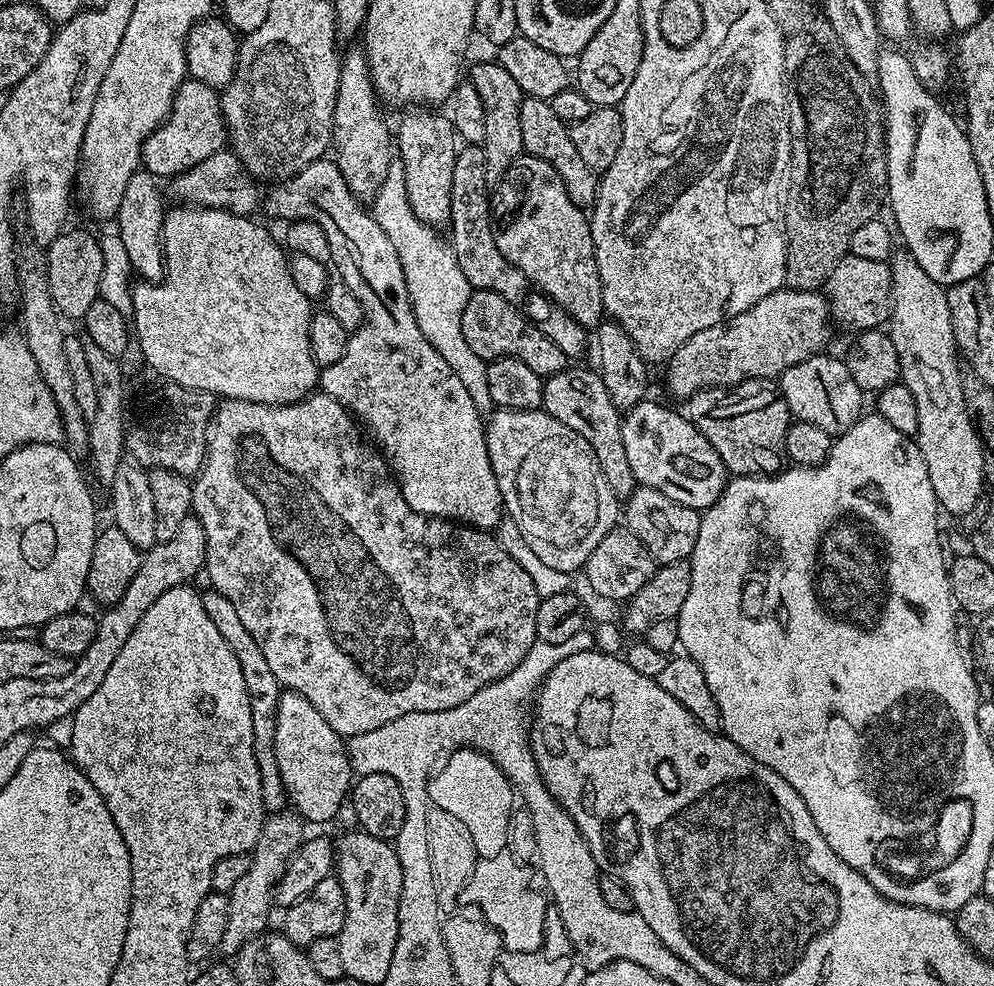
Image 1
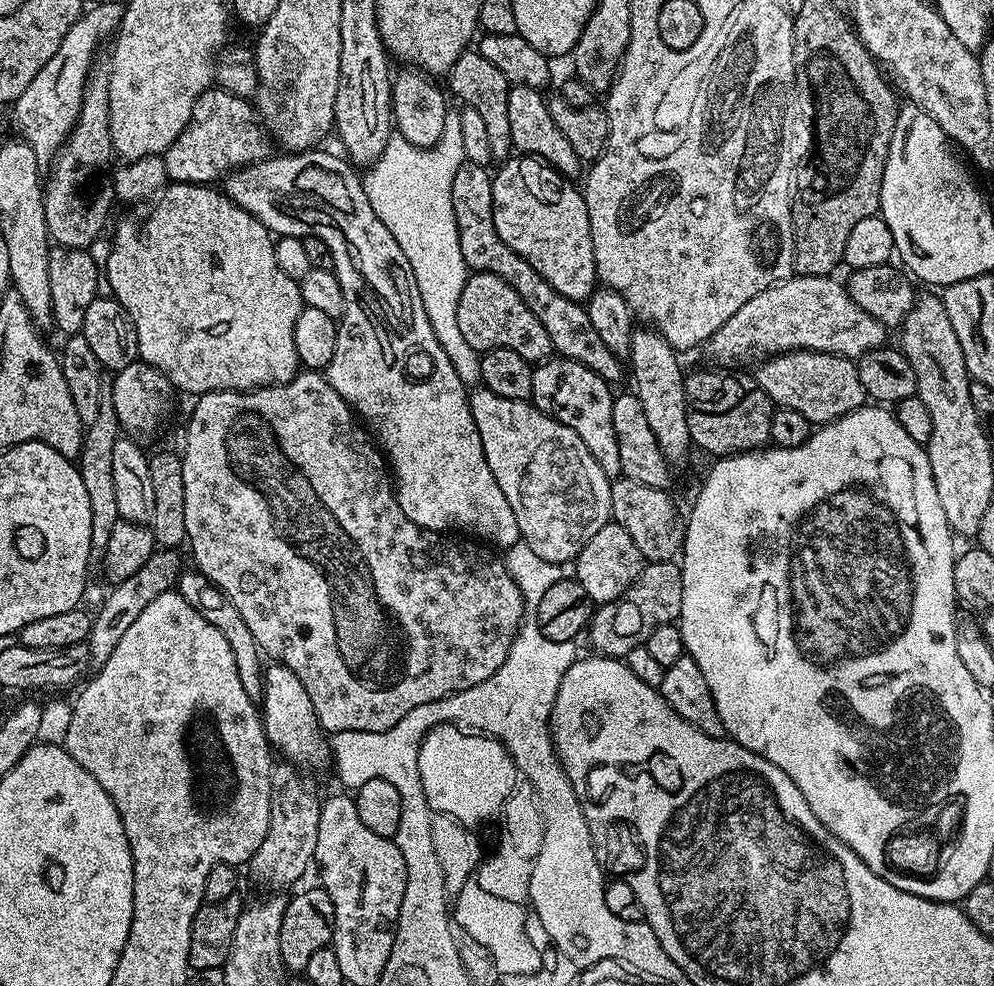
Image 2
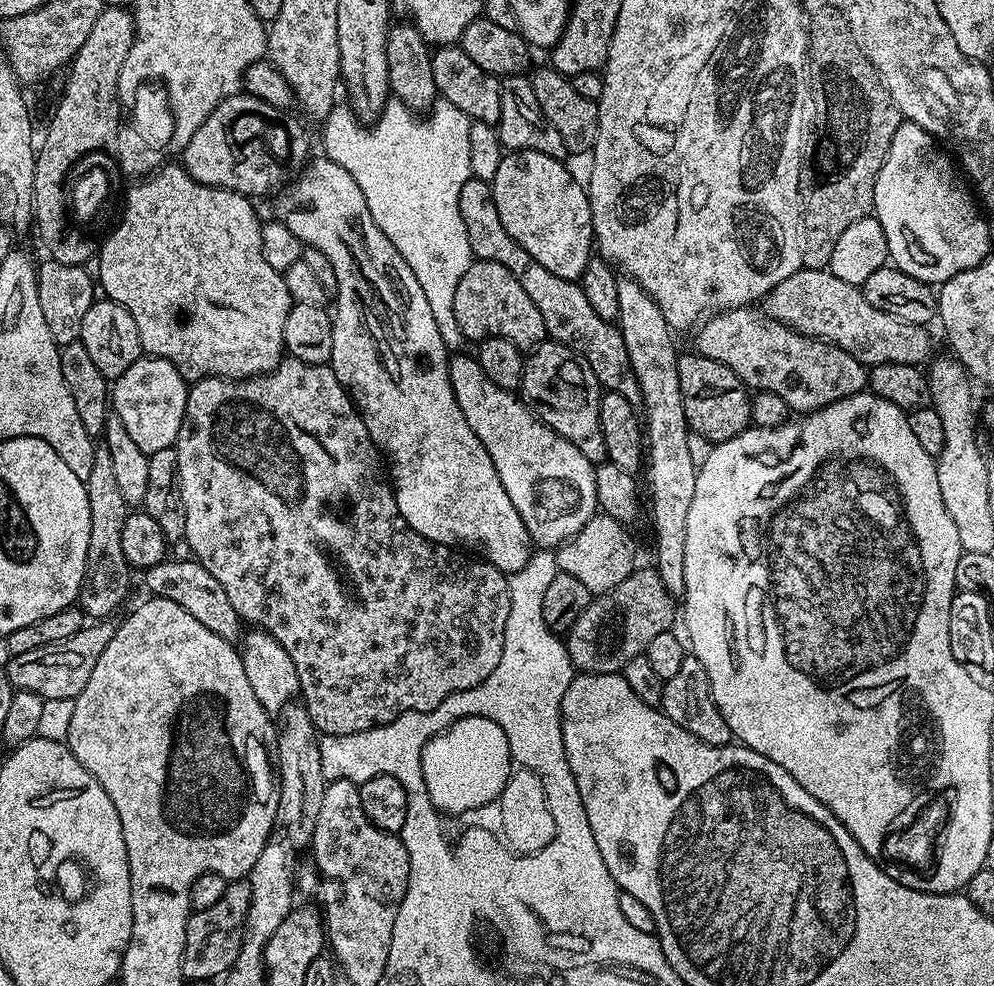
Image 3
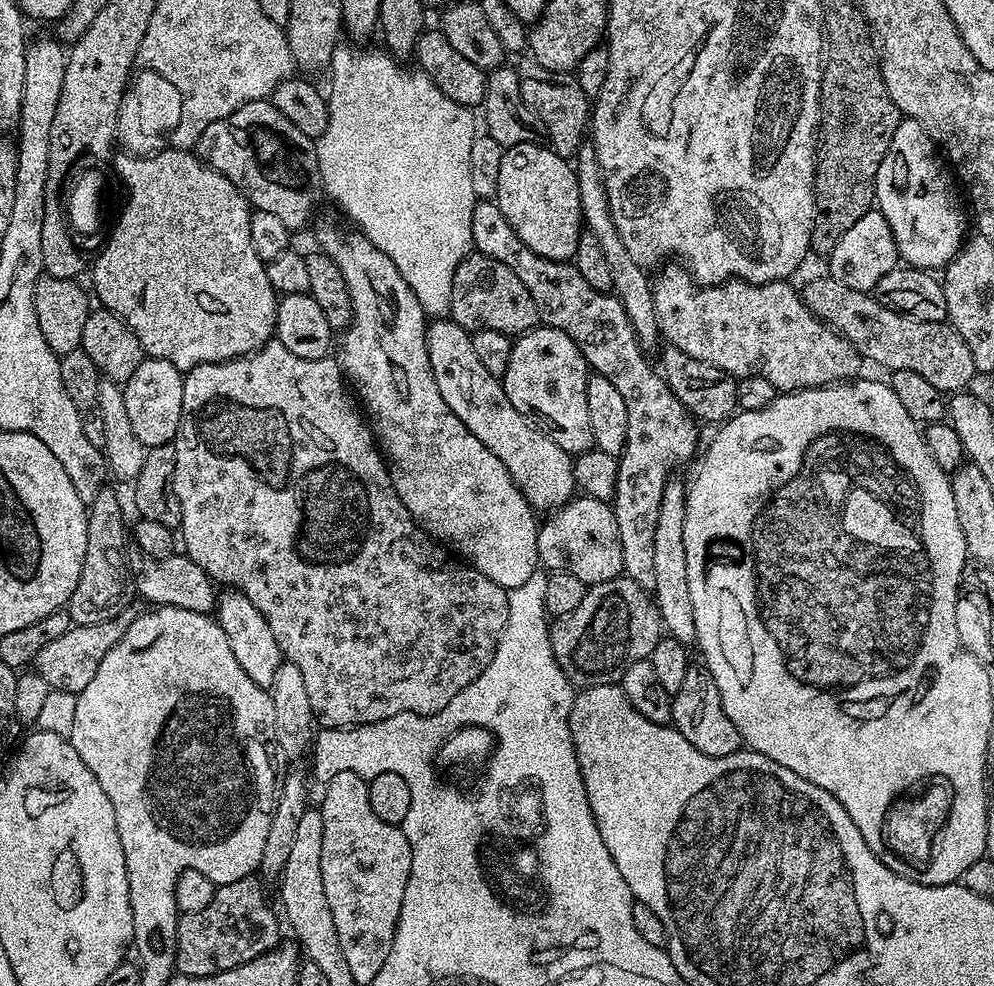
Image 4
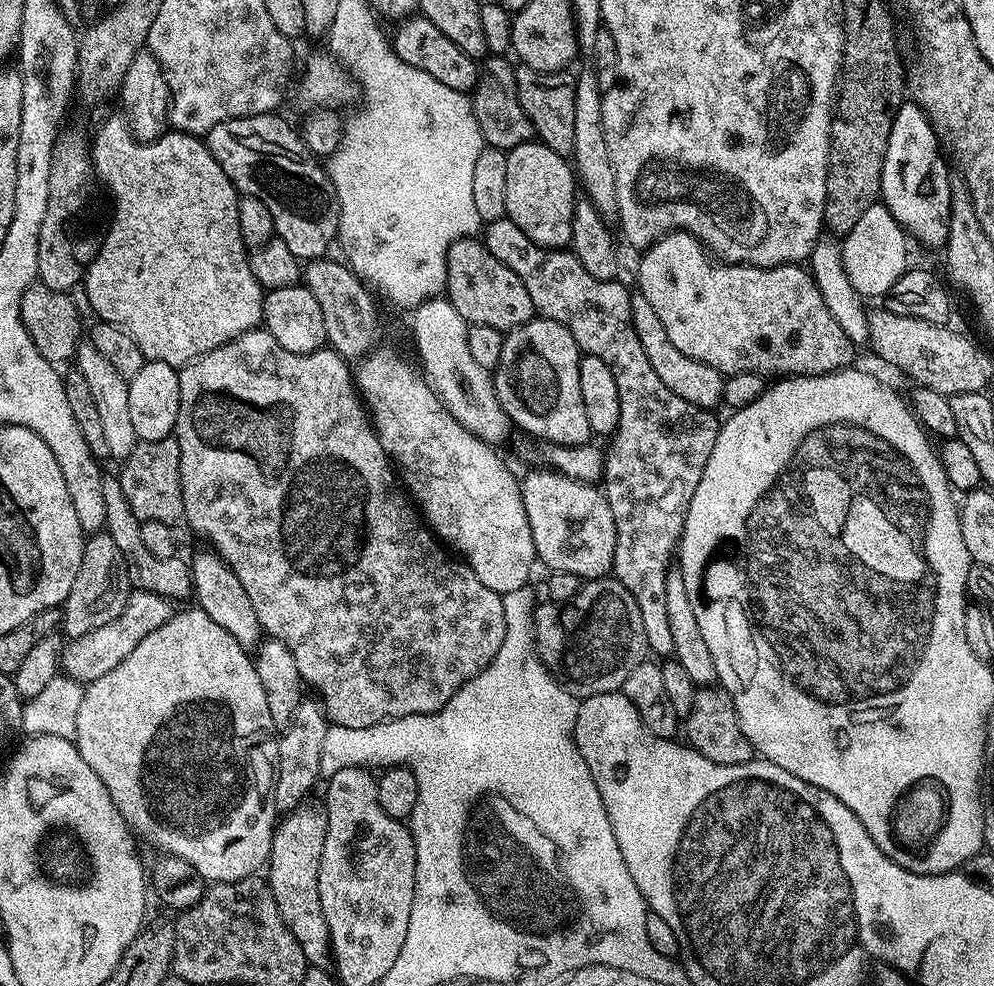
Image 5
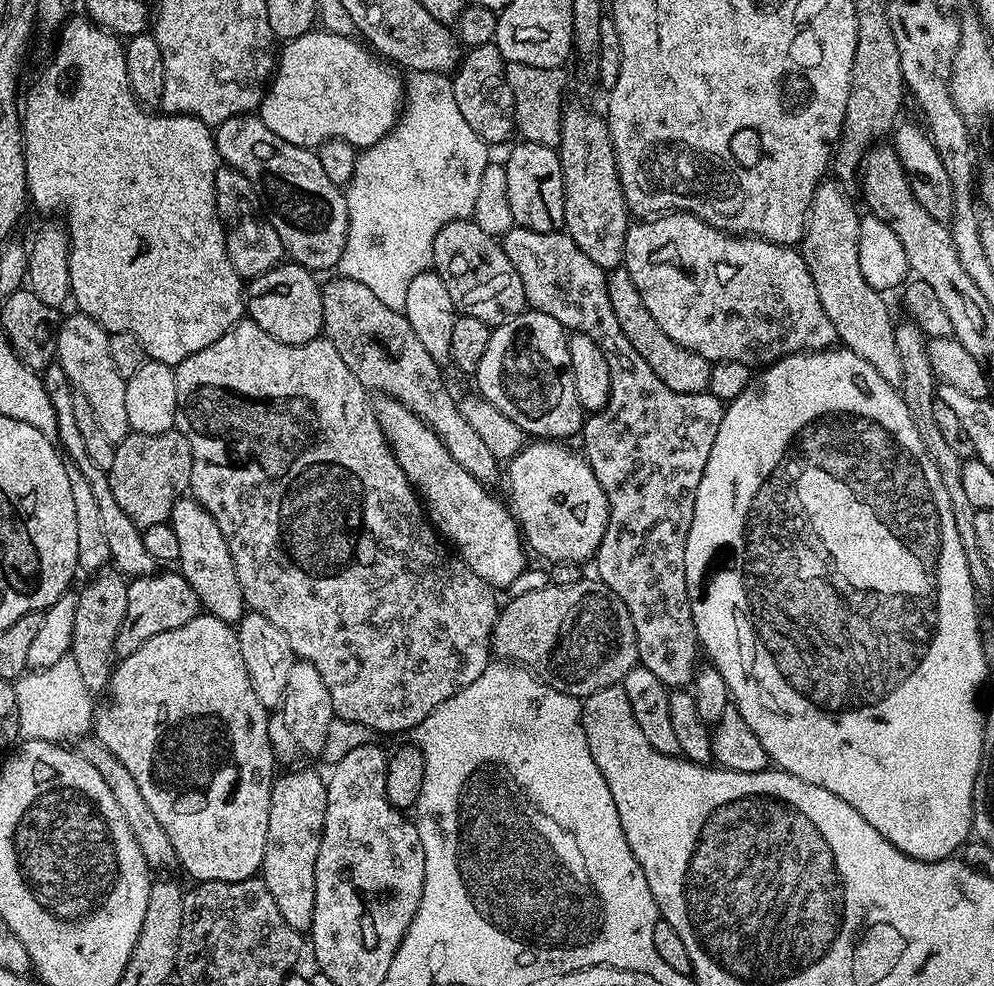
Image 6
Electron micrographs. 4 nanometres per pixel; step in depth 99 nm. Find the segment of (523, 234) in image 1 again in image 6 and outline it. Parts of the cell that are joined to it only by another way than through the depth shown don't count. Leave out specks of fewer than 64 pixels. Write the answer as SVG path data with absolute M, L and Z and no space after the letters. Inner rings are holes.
M519 143L511 145L512 153L504 164L510 194L510 214L514 214L519 227L539 232L561 231L564 226L564 183L560 153L556 148L541 144Z

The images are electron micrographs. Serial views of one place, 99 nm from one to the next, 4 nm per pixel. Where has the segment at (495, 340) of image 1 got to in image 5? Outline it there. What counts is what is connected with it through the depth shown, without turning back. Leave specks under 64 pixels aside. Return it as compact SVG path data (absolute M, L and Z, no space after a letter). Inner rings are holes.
M465 238L454 241L446 258L446 274L446 298L469 325L481 324L507 330L533 319L534 309L530 294L526 294L522 278L518 278L514 270L498 262L498 258L494 258L494 254L490 254L488 247L479 239Z

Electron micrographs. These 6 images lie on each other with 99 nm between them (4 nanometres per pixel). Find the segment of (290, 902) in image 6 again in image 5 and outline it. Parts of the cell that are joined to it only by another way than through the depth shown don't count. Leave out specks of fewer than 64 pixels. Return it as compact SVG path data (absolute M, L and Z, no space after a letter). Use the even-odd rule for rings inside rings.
M309 798L294 810L283 813L272 833L266 879L268 889L274 894L274 902L278 902L278 914L282 914L286 930L298 938L309 965L331 969L330 926L326 926L326 914L322 914L322 898L318 898L318 866L322 862L322 846L326 846L327 825L328 809L316 798Z

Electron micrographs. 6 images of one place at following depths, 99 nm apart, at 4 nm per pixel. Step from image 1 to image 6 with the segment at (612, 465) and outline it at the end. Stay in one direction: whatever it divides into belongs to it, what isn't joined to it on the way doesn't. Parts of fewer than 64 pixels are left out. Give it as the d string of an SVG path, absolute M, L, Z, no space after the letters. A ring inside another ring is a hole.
M525 310L517 316L511 316L503 324L495 325L486 346L486 354L482 354L482 362L478 362L474 373L475 391L498 406L498 410L502 410L506 418L518 422L518 426L522 426L529 437L560 442L568 438L564 436L572 436L575 432L577 435L583 429L586 413L574 390L568 337L569 333L558 322L558 318L550 318L550 314L535 310Z

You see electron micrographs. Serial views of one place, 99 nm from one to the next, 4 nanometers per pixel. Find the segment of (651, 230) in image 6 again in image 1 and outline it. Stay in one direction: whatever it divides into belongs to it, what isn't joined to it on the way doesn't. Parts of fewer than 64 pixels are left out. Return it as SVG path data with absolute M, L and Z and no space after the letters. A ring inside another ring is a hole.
M817 354L806 362L798 362L798 366L790 366L790 370L786 370L778 377L778 387L781 394L784 395L786 406L791 410L795 419L802 422L814 422L814 426L826 430L835 438L846 430L850 430L850 426L854 426L860 421L860 417L865 411L864 400L866 400L866 396L860 391L858 382L854 382L854 378L850 378L847 363L843 359L835 360L834 357L828 355Z

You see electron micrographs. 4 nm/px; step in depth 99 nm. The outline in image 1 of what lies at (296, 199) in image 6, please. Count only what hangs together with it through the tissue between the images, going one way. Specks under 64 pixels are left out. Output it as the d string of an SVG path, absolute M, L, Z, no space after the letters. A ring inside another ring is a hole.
M185 79L176 92L167 118L153 130L142 146L140 163L143 171L157 178L171 178L198 166L198 162L206 162L210 154L225 151L229 143L228 126L224 122L220 98L221 93L206 86L206 82Z

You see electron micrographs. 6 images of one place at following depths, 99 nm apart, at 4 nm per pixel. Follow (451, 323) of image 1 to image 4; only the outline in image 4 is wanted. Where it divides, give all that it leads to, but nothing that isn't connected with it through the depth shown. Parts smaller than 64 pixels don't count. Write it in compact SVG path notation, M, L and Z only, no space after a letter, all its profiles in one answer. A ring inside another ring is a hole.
M347 42L337 44L330 65L332 89L326 92L326 130L315 141L320 182L365 238L398 266L398 274L414 290L425 317L444 318L452 310L454 270L473 251L470 214L478 197L470 183L470 146L478 134L478 120L472 117L473 109L446 98L425 72L411 72L400 64L380 46L351 48Z

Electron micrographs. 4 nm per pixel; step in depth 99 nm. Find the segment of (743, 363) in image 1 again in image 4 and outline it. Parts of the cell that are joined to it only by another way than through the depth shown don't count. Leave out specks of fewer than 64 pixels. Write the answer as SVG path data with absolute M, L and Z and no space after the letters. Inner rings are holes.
M828 274L810 281L802 288L802 295L804 305L835 332L842 333L865 361L873 360L892 372L914 370L914 374L922 374L930 386L945 394L965 391L971 385L968 383L977 379L970 346L962 342L962 338L947 322L916 320L903 312L890 310L879 304L875 295L844 286Z

